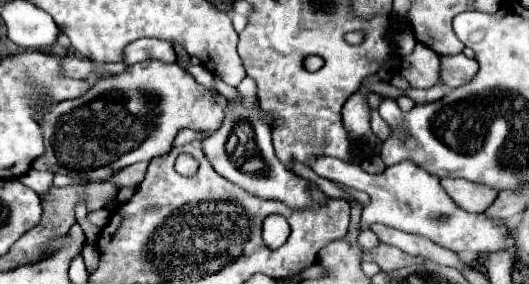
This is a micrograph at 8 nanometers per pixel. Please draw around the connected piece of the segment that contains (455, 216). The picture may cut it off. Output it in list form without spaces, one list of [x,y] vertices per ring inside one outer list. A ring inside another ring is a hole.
[[[329,156],[311,158],[308,165],[315,174],[327,180],[335,180],[335,182],[367,192],[370,196],[370,203],[363,208],[361,214],[362,230],[369,229],[373,223],[401,226],[403,232],[425,236],[433,240],[435,244],[439,244],[441,248],[457,252],[465,262],[473,262],[477,256],[487,254],[487,252],[497,252],[509,240],[507,222],[495,222],[493,218],[487,218],[485,214],[465,214],[465,210],[457,210],[449,194],[441,190],[439,178],[431,176],[427,170],[411,162],[389,166],[379,176],[371,176],[363,172],[359,166],[351,166],[351,164],[345,164],[343,160],[329,158]]]

